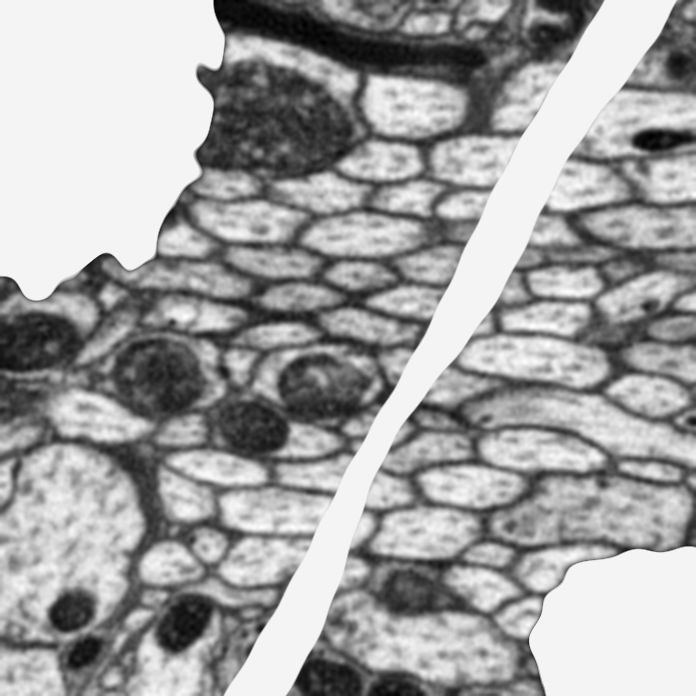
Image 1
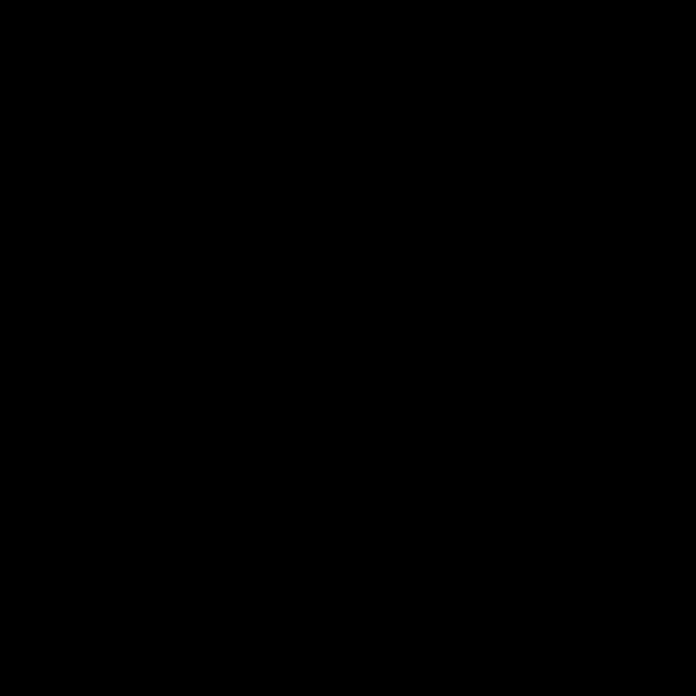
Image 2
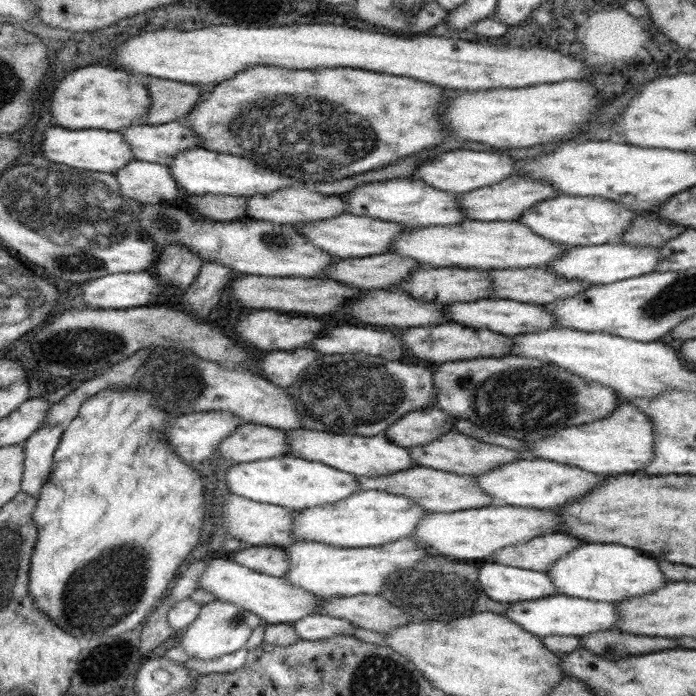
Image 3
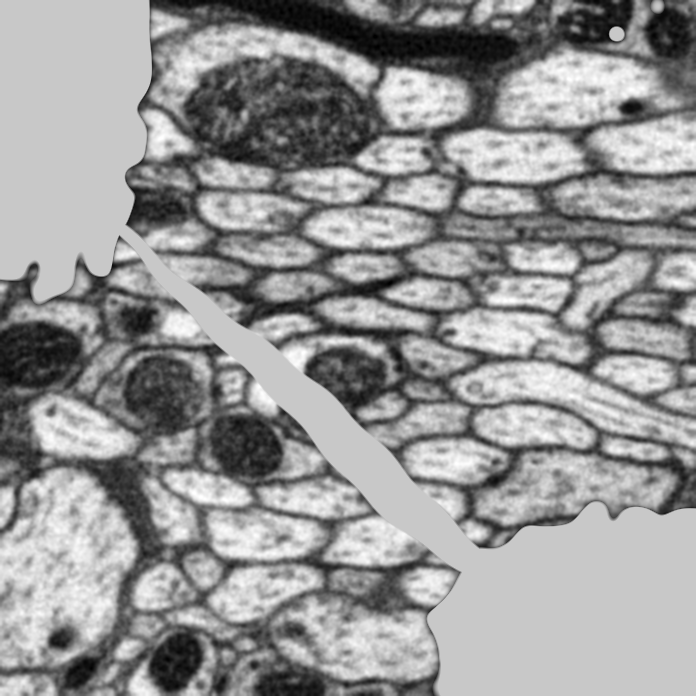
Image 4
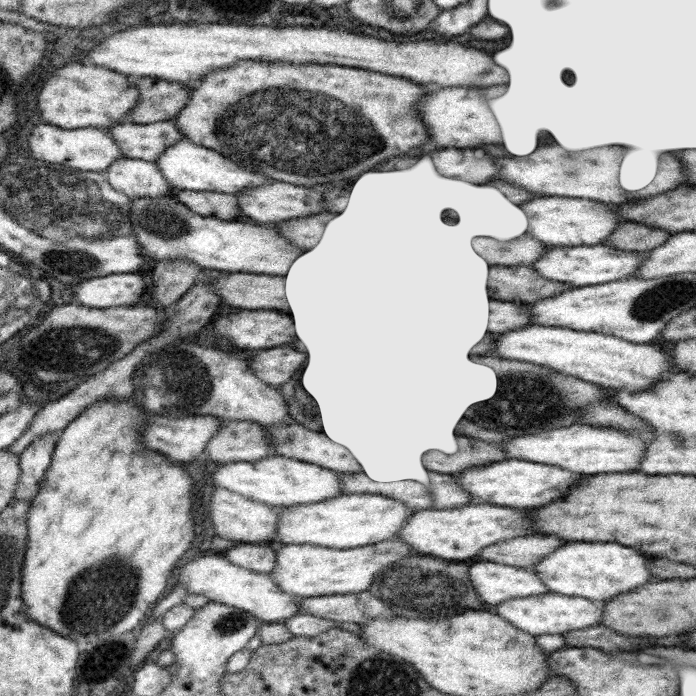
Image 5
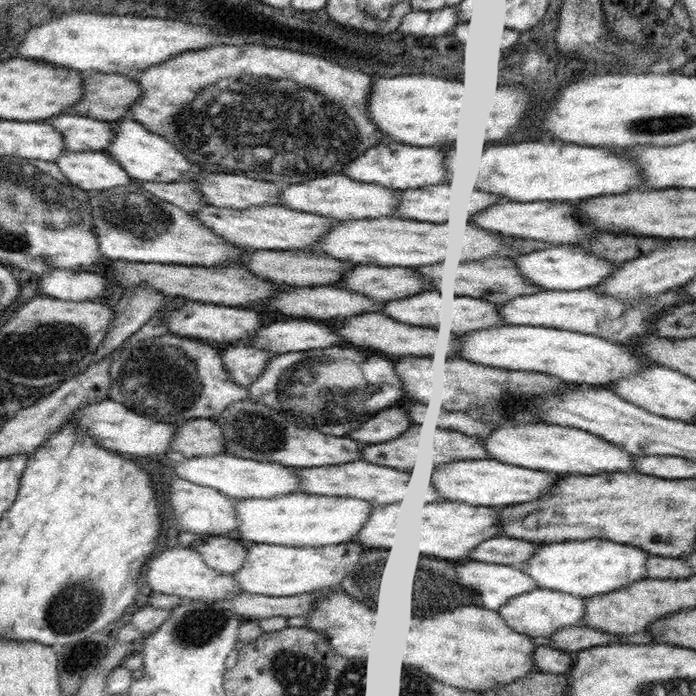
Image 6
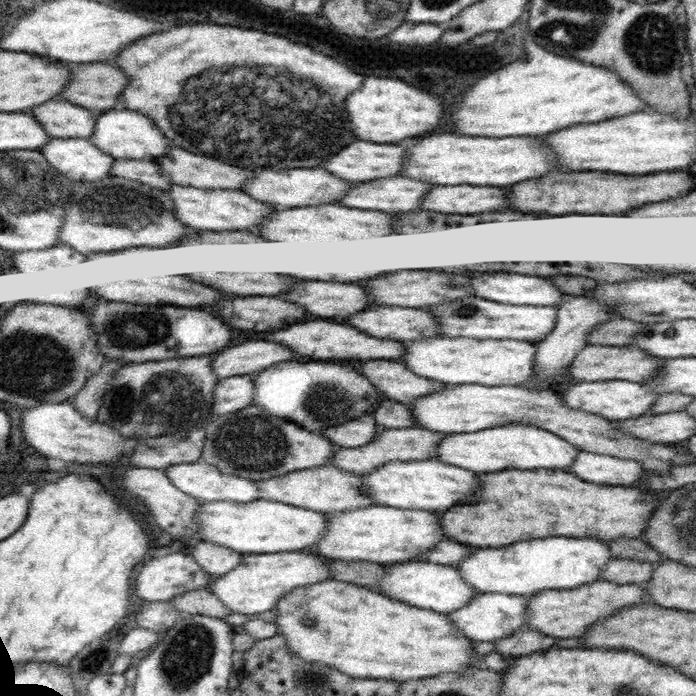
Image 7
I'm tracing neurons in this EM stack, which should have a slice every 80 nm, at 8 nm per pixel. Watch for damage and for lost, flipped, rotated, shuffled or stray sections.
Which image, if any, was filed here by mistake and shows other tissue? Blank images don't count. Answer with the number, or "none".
none

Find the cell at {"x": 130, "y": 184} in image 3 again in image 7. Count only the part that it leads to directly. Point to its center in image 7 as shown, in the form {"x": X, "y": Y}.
{"x": 80, "y": 161}

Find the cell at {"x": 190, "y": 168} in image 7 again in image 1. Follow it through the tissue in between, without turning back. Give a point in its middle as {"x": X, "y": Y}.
{"x": 216, "y": 185}

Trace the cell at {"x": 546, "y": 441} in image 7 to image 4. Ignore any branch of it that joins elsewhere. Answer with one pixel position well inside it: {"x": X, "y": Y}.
{"x": 518, "y": 427}

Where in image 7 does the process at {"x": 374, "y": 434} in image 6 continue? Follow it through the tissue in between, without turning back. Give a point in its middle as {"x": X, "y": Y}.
{"x": 362, "y": 430}

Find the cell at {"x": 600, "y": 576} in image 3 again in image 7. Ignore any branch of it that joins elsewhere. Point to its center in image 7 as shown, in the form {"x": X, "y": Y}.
{"x": 525, "y": 568}

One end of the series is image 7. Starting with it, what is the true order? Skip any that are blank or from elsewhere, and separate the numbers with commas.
7, 4, 1, 6, 5, 3

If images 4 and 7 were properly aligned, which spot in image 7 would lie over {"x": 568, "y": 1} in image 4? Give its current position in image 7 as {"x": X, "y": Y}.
{"x": 550, "y": 11}

